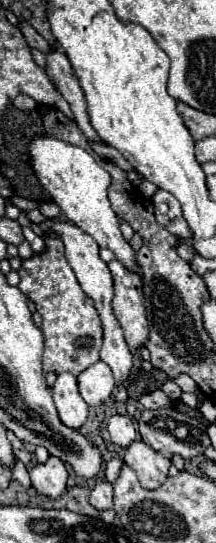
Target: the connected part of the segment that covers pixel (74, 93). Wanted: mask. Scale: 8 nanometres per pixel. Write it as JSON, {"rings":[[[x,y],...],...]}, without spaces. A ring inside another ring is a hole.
{"rings":[[[52,51],[48,55],[48,65],[46,65],[46,73],[52,79],[54,87],[58,89],[58,93],[70,103],[70,109],[74,113],[74,121],[80,127],[80,131],[84,133],[84,137],[88,141],[94,143],[104,143],[100,139],[100,135],[92,129],[88,113],[86,113],[86,99],[84,99],[84,91],[72,71],[72,65],[68,61],[68,57],[60,51]]]}

